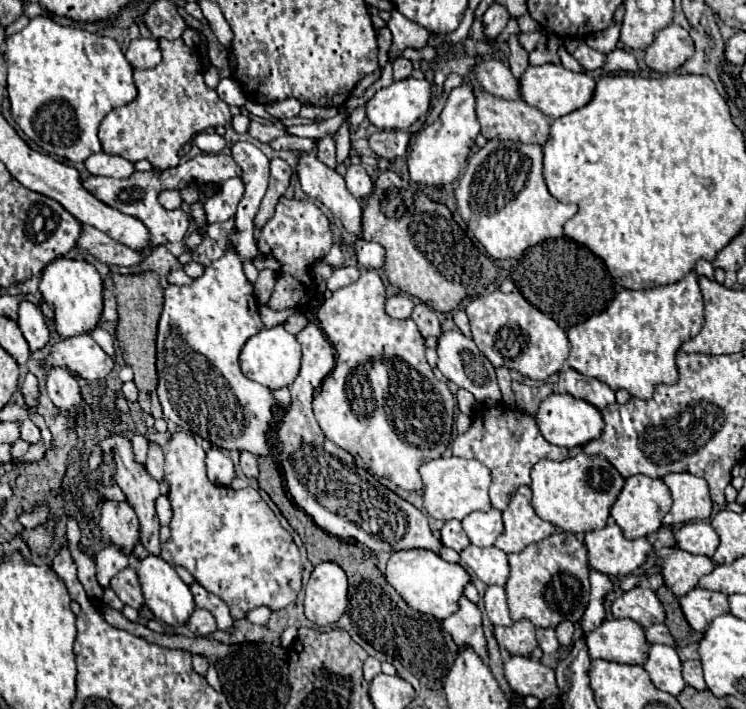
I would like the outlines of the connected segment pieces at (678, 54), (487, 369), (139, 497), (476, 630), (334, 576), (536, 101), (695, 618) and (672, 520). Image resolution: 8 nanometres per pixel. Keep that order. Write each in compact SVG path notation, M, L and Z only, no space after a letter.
M676 24L666 26L656 34L656 40L646 50L646 64L658 74L676 72L686 60L694 56L694 40Z
M450 330L450 332L442 332L442 336L438 338L438 370L452 380L456 386L466 388L468 392L474 394L476 402L482 406L498 406L502 402L502 394L500 388L496 384L496 372L494 366L490 364L490 360L486 360L486 356L482 356L482 352L476 348L472 338L466 338L462 332L458 330Z
M110 432L108 438L104 438L99 443L104 452L112 454L114 458L114 464L116 464L116 470L114 470L114 480L116 484L122 488L122 492L126 494L128 502L134 506L136 514L138 514L138 520L140 520L140 538L148 550L148 554L160 554L160 524L158 524L158 518L156 518L156 510L154 510L154 500L160 496L160 490L158 490L158 482L146 472L144 464L138 464L136 458L134 458L134 452L132 452L132 442L124 436L120 436L118 432Z
M462 596L458 612L448 616L442 626L454 638L458 648L472 648L480 658L488 658L486 638L482 632L482 614L466 596Z
M320 562L306 586L306 618L318 626L338 622L348 606L348 580L344 570L334 562Z
M560 64L528 66L524 76L520 78L520 94L522 94L524 102L542 110L542 112L546 112L546 116L550 116L552 120L586 106L592 100L594 88L596 88L596 80L592 76L570 72Z
M694 588L686 596L682 596L680 606L684 610L688 624L698 632L706 632L708 624L714 618L730 612L726 594L704 590L704 588Z
M682 472L682 474L666 474L664 484L672 492L672 510L668 512L668 524L684 524L692 520L710 520L712 498L708 492L708 482L700 476Z

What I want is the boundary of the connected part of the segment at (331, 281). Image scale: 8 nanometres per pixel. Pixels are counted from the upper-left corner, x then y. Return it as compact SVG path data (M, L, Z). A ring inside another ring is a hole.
M340 266L332 272L332 276L328 278L328 290L336 292L352 282L356 282L360 278L360 270L358 268L352 268L352 266Z

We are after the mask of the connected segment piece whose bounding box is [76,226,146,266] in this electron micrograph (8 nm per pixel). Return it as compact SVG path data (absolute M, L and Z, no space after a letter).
M84 226L82 236L76 244L82 252L88 252L96 258L100 258L106 264L116 264L116 266L132 266L138 264L142 260L142 256L146 252L134 252L130 248L126 248L124 244L112 240L110 236L106 236L104 232L92 228L92 226Z

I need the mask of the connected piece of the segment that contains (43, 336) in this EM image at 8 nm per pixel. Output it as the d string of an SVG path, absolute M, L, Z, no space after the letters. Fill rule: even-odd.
M20 300L18 306L18 326L24 334L24 338L30 344L30 350L38 350L44 344L48 344L48 326L44 320L44 314L40 308L28 300Z

